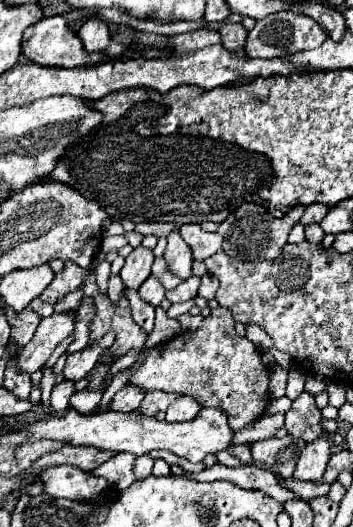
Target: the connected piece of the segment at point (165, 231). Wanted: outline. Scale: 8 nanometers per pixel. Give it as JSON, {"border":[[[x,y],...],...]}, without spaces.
{"border":[[[139,223],[135,227],[135,231],[139,231],[141,235],[157,235],[157,237],[167,237],[175,229],[177,225],[171,225],[171,223]]]}

